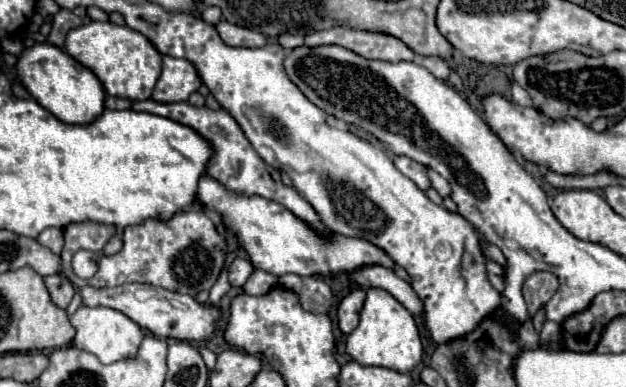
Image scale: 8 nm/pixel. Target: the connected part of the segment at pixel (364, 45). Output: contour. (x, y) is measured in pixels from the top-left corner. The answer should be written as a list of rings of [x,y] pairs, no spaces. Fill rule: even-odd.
[[[334,26],[328,30],[312,32],[304,38],[304,44],[306,46],[338,44],[370,60],[388,60],[388,62],[414,60],[414,52],[400,38],[390,34],[354,30],[346,26]]]

